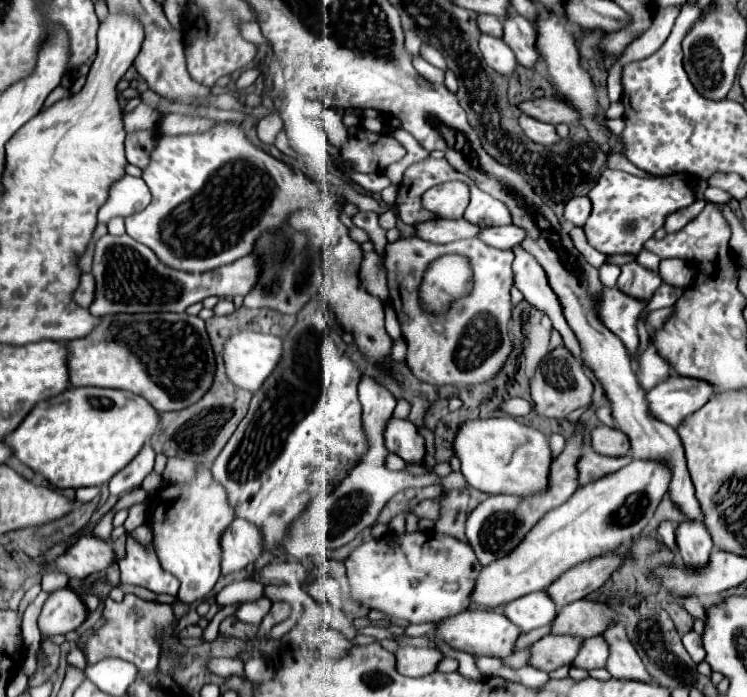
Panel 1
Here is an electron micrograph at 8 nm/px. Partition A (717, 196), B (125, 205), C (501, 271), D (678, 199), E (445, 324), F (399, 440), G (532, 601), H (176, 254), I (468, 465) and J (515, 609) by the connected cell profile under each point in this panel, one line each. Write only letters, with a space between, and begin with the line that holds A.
A
B
C E
D
F
G J
H
I

